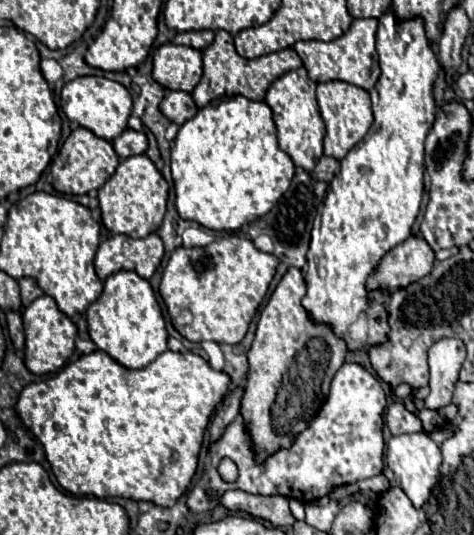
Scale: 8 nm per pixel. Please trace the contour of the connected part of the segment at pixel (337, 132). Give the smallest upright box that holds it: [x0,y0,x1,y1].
[318,80,372,160]

